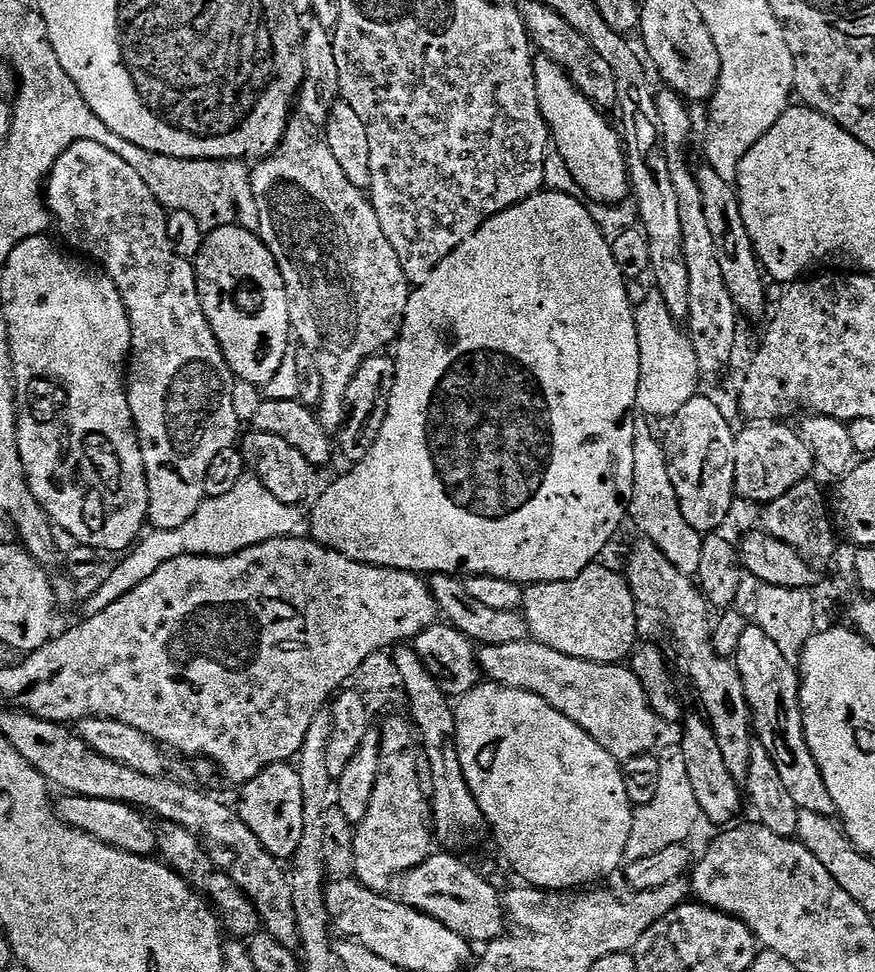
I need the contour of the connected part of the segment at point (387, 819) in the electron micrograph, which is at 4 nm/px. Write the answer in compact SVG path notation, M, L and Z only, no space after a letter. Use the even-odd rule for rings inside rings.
M394 800L387 808L371 804L366 819L355 829L352 868L355 877L372 891L385 891L390 880L419 867L434 853L436 832L430 829L430 810L424 800Z

